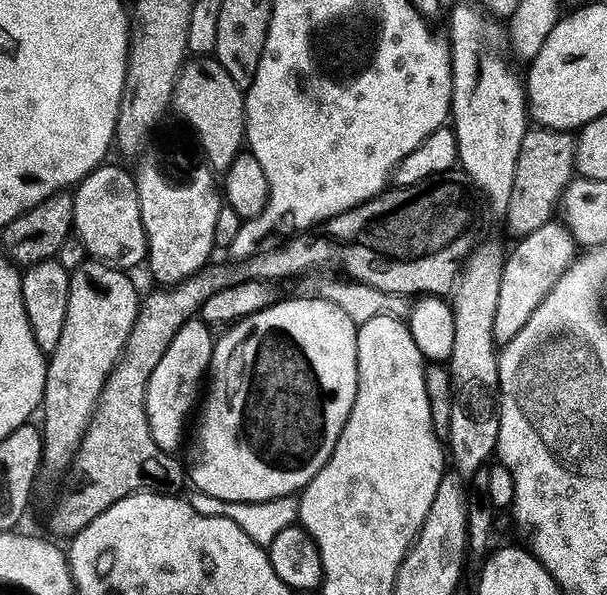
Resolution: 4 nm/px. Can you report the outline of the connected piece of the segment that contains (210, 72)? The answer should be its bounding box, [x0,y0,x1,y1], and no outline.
[171,56,246,172]

